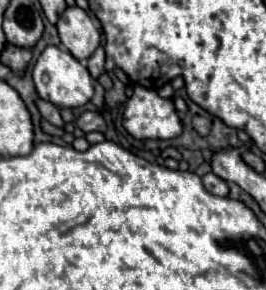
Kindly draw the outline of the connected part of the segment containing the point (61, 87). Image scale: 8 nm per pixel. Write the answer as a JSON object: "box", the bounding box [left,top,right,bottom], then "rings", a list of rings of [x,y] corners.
{"box":[33,45,93,109],"rings":[[[51,45],[39,55],[39,59],[35,63],[35,69],[33,69],[33,81],[35,81],[39,97],[43,101],[53,103],[55,107],[69,107],[69,109],[83,107],[93,97],[93,79],[91,79],[87,67],[81,61],[77,61],[63,47],[53,47]]]}

